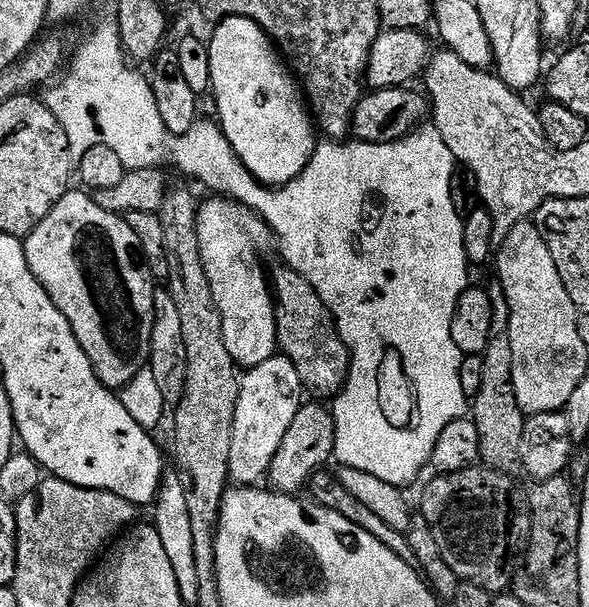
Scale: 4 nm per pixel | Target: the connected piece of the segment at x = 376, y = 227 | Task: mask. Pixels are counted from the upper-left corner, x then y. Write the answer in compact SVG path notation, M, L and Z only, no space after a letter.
M114 20L103 21L100 23L100 25L93 26L91 29L91 34L89 34L88 37L80 43L79 50L77 50L76 53L72 55L72 57L70 54L69 68L62 74L62 76L58 78L57 83L52 84L50 88L46 90L48 93L45 94L45 100L47 106L49 107L49 111L53 111L53 115L57 115L57 123L61 123L61 127L65 127L65 135L69 135L69 147L71 148L72 158L78 159L83 157L85 155L85 151L89 151L89 147L101 147L104 145L105 147L110 147L112 151L115 152L117 156L119 156L121 163L125 163L125 167L129 171L132 169L158 169L160 167L166 166L165 163L167 160L171 160L172 163L175 164L185 176L196 177L196 179L199 180L201 184L208 185L208 187L211 189L215 189L219 185L220 190L215 190L218 190L220 194L230 195L232 198L234 198L234 200L238 201L240 205L247 205L251 208L251 210L259 214L261 220L264 221L267 226L269 226L272 234L274 234L274 236L277 238L277 245L279 241L280 247L283 248L283 257L285 260L287 260L284 262L286 262L290 268L296 269L298 273L300 273L300 275L302 275L303 278L305 278L305 280L310 283L315 294L317 294L317 296L325 303L325 307L329 307L329 311L331 314L333 314L333 316L335 316L337 331L341 335L341 339L345 343L345 347L351 352L351 370L347 376L347 382L344 383L343 390L339 392L339 396L334 398L333 401L333 412L335 414L334 460L336 462L340 461L338 464L344 469L356 469L357 471L365 471L368 475L377 475L377 479L385 479L385 483L393 483L394 485L398 485L400 487L408 487L407 485L413 484L414 481L418 479L419 472L421 472L423 468L426 470L428 466L430 466L431 456L433 455L433 447L437 447L437 439L439 436L441 436L441 431L445 431L445 427L449 427L449 423L453 423L458 419L458 417L464 416L464 414L466 414L469 409L469 399L465 395L465 391L461 391L461 363L463 362L465 355L457 347L457 343L453 343L453 331L451 330L453 327L453 315L455 314L457 303L461 299L461 295L467 290L467 288L469 288L469 281L467 281L467 269L469 270L469 262L467 256L465 255L465 239L463 238L464 218L461 216L461 213L459 217L459 209L457 206L455 206L455 197L453 194L451 194L451 180L453 180L455 177L457 162L455 160L455 156L453 155L453 151L449 151L449 147L445 147L445 139L441 139L441 131L437 131L434 127L434 124L424 123L409 136L403 137L399 141L394 141L393 143L381 143L380 145L370 145L364 141L357 141L354 139L327 139L324 140L324 145L323 142L316 144L313 155L305 167L305 171L301 171L301 175L297 175L297 179L293 179L288 183L288 185L272 187L270 185L261 184L259 180L257 180L255 176L252 175L250 171L248 171L248 169L238 161L235 152L233 151L233 147L229 143L229 139L223 134L222 129L219 128L218 124L216 124L214 120L196 120L194 127L185 135L181 135L180 137L173 135L170 131L168 131L168 129L165 127L165 123L161 119L161 111L157 111L157 99L153 99L153 91L151 90L150 80L148 80L144 74L142 77L142 75L139 74L134 68L138 69L134 64L132 64L130 60L128 60L124 54L123 40L121 40L119 37L119 26Z

